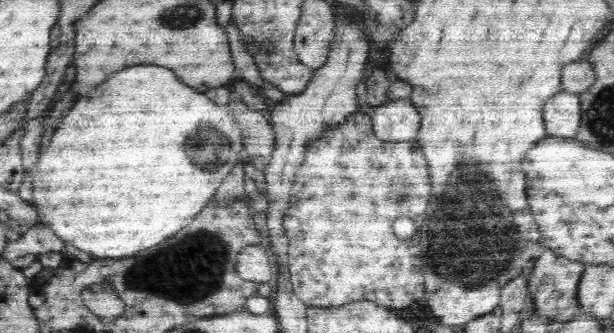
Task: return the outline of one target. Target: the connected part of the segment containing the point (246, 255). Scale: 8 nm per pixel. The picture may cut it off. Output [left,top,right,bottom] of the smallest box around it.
[236,244,276,283]

